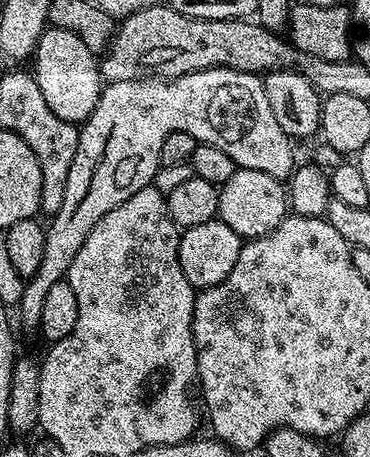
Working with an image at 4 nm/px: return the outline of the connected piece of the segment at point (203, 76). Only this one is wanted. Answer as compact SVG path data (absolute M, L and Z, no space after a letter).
M230 67L203 69L195 73L181 75L177 79L146 77L143 79L124 79L123 81L115 81L114 83L105 83L101 88L101 96L95 105L95 109L91 113L91 117L80 124L77 132L75 161L71 161L71 173L67 173L67 193L63 193L63 209L59 209L59 213L55 213L48 220L45 244L43 245L43 261L39 261L39 269L35 269L35 273L29 279L25 280L23 297L19 304L22 321L25 322L27 326L33 327L33 329L40 328L41 310L46 301L47 293L51 290L51 285L62 282L62 280L68 276L69 270L71 269L71 261L75 261L75 253L79 253L79 249L83 249L83 241L87 241L87 233L91 233L91 229L95 229L95 225L99 225L99 221L103 221L103 217L107 217L107 213L111 213L111 209L115 209L115 205L123 205L123 201L127 201L127 197L131 197L131 193L139 193L139 189L143 189L152 184L153 178L157 176L157 168L161 166L159 149L163 149L163 141L167 141L167 137L171 137L171 133L175 133L176 131L191 133L191 137L195 137L198 143L210 143L219 149L223 149L223 153L227 153L227 157L231 157L231 161L235 161L238 167L259 169L259 173L267 173L271 177L282 181L288 180L295 166L292 147L294 144L291 142L291 139L285 135L283 129L279 127L278 122L275 121L270 102L267 101L267 94L264 93L264 87L265 84L260 74L252 71L236 71Z

